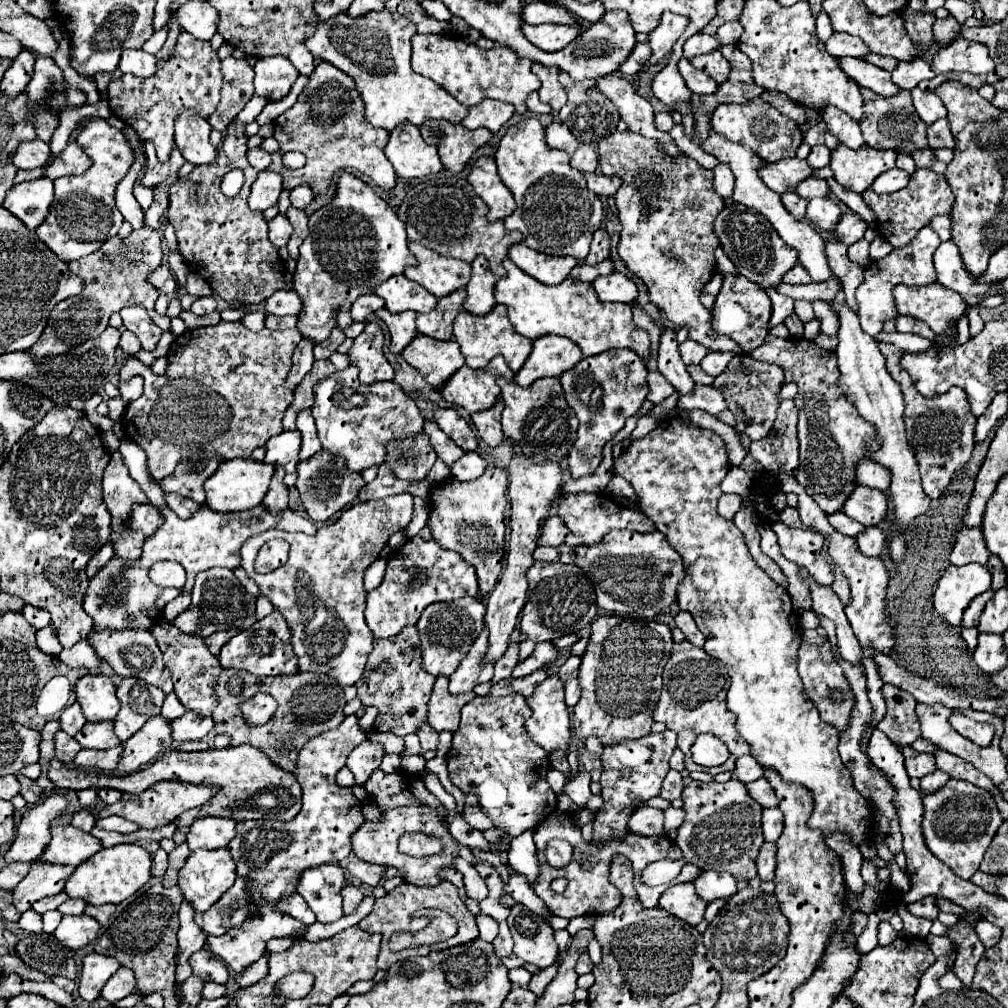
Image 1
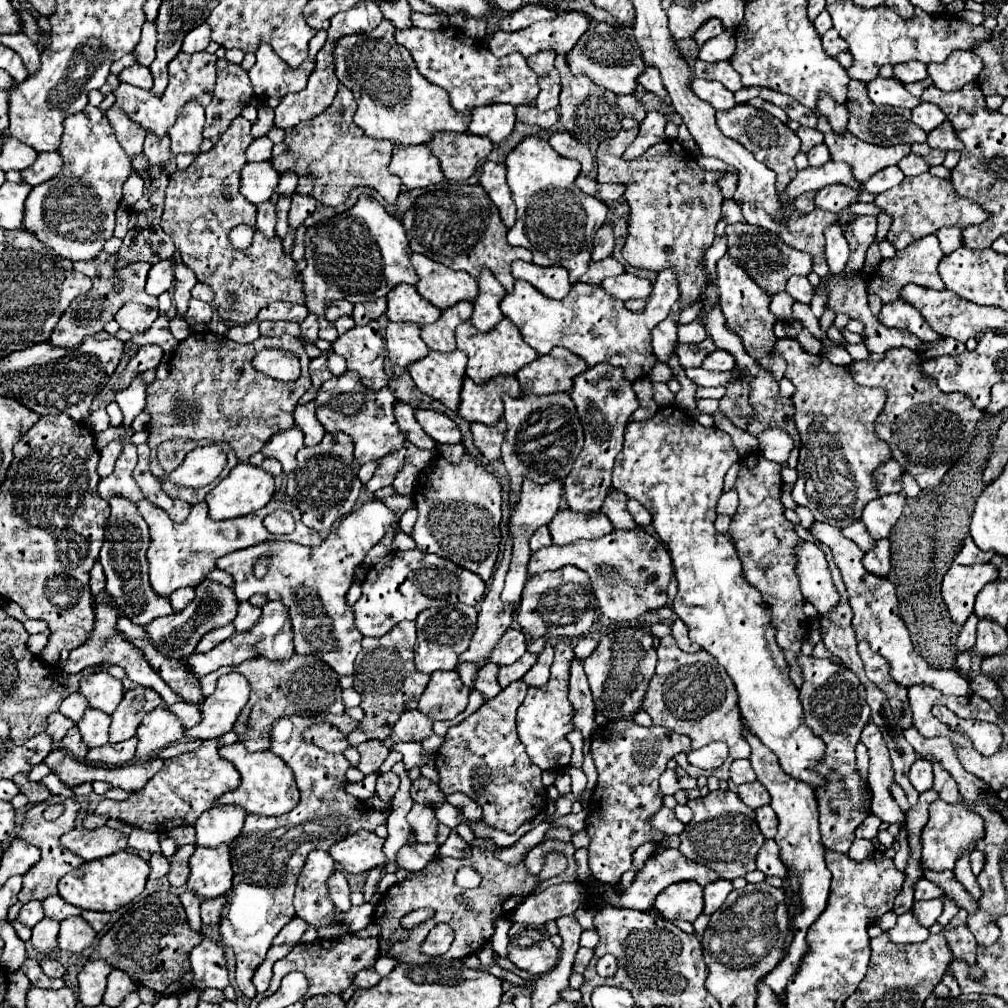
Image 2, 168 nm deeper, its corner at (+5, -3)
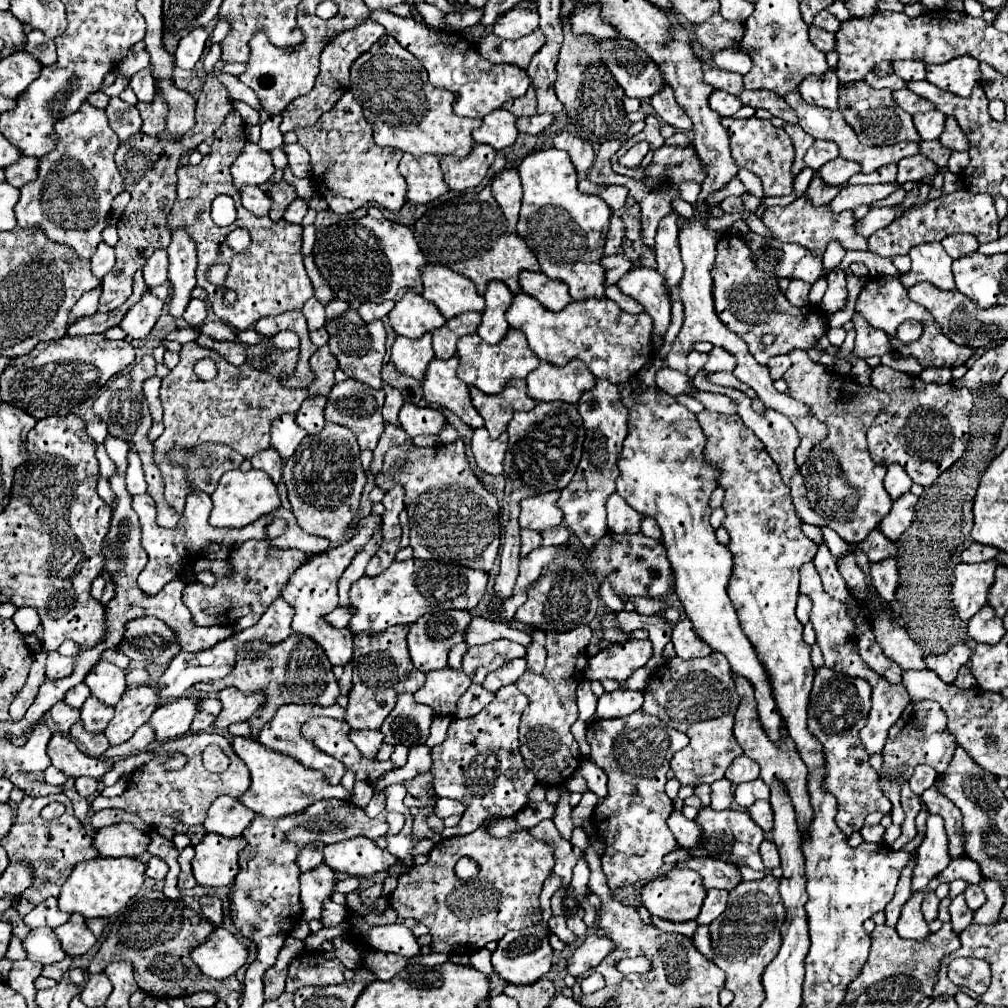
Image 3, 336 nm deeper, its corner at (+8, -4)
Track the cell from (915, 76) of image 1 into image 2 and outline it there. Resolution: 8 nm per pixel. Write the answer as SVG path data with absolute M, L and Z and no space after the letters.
M910 61L902 65L894 65L894 77L900 79L902 83L914 83L926 79L928 73L926 73L926 65L922 65L920 61Z

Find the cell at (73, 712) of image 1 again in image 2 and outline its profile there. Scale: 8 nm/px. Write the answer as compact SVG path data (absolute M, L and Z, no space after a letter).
M72 693L72 695L68 695L68 697L62 701L60 711L62 711L62 715L68 717L70 721L78 723L78 721L82 719L86 707L88 707L88 703L86 703L86 699L82 697L82 693Z

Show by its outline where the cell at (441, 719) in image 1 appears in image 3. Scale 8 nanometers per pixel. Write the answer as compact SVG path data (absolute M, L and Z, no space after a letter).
M447 666L439 672L425 674L425 684L415 692L415 700L431 706L439 716L451 716L457 708L457 700L469 686L471 680L467 674Z

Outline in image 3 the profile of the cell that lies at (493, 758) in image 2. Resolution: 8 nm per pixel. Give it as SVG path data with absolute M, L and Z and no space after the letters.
M515 684L495 692L495 700L473 718L453 720L445 742L431 748L431 774L437 796L455 798L465 804L461 822L441 832L443 838L473 832L489 816L515 816L527 806L527 794L537 784L535 774L525 770L519 754L519 718L527 708L527 696Z

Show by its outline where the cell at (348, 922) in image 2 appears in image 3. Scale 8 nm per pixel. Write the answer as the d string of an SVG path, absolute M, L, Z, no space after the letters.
M311 842L299 852L297 866L301 868L301 872L313 870L315 866L319 866L323 862L323 848L325 848L323 842Z

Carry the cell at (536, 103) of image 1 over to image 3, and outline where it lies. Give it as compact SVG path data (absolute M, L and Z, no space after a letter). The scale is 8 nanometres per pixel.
M537 114L531 118L519 118L517 128L523 134L541 134L553 124L553 120L555 120L553 114Z

